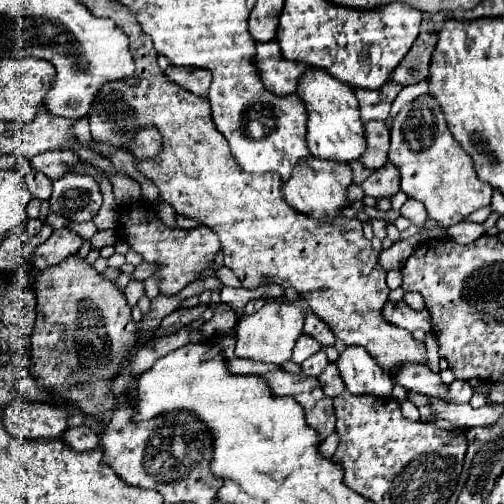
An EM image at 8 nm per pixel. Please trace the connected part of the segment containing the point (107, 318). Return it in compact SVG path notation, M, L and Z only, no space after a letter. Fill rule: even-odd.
M71 254L61 264L55 264L45 270L35 270L33 274L33 292L37 296L37 322L31 334L31 374L43 388L51 388L63 394L65 400L75 400L85 414L95 416L101 424L107 424L113 416L111 396L107 396L107 380L115 376L119 360L127 352L135 352L135 332L139 328L131 318L131 308L125 300L125 294L117 284L103 274L99 274L87 260L79 254Z

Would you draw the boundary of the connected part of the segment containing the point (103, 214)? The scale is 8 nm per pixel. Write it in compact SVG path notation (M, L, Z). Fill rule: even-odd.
M105 174L97 176L95 180L97 180L97 184L101 188L101 194L103 194L103 206L101 206L101 210L99 210L99 214L95 216L93 222L95 222L95 226L99 230L115 228L117 226L117 208L119 208L119 204L117 204L117 200L113 196L113 186L111 186L111 182L109 182L109 178Z

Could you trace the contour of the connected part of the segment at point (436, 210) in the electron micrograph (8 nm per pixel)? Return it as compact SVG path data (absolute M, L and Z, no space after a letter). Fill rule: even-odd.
M423 94L411 104L403 106L397 118L391 122L389 162L399 168L401 190L409 198L423 202L429 218L437 220L441 228L461 222L491 202L493 188L477 178L471 158L451 136L443 120L443 112L439 112L439 104L435 104L429 94Z

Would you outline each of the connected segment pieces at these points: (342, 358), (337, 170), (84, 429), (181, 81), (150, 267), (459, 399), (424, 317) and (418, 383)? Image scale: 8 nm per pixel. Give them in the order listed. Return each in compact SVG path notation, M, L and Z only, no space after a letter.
M347 346L339 354L335 366L351 394L369 394L379 398L387 398L391 394L393 376L383 372L363 346Z
M307 156L305 160L299 160L299 164L295 164L291 178L281 184L281 192L287 204L291 204L297 212L315 216L315 220L333 220L339 216L339 210L349 204L345 190L351 182L353 174L349 164Z
M75 426L63 434L63 442L77 452L99 448L99 436L89 426Z
M169 66L165 70L165 74L169 76L169 80L173 80L175 84L191 90L193 94L209 94L209 86L211 86L211 72L207 68L177 68L177 66Z
M143 262L143 264L139 264L137 268L135 268L135 274L133 274L133 278L137 278L137 280L145 280L145 278L149 278L149 276L153 276L153 274L157 274L157 266L155 264L149 264L149 262Z
M455 380L449 384L451 386L451 400L447 402L457 402L457 404L463 404L463 402L469 402L471 396L473 396L473 386L467 382L467 380Z
M387 302L383 306L383 316L387 322L399 326L399 328L405 328L409 332L421 328L425 332L431 330L431 318L429 318L429 312L423 310L423 312L415 312L413 308L409 308L405 302Z
M403 364L397 370L397 384L411 388L413 392L433 396L433 398L447 398L449 386L441 382L441 376L427 366L421 364Z

